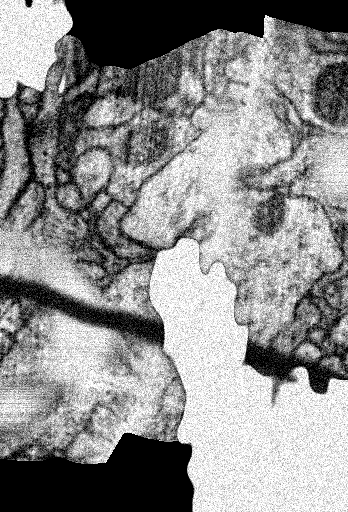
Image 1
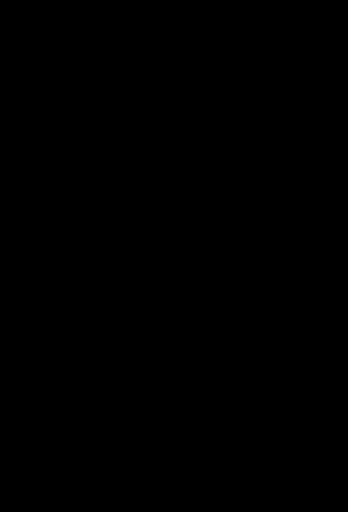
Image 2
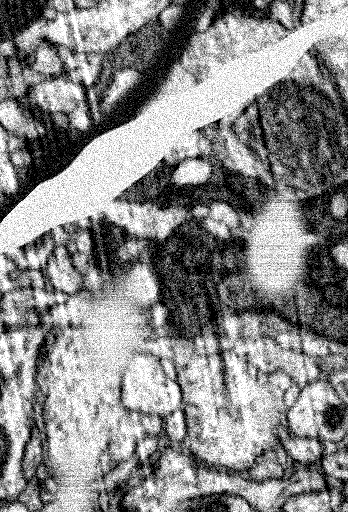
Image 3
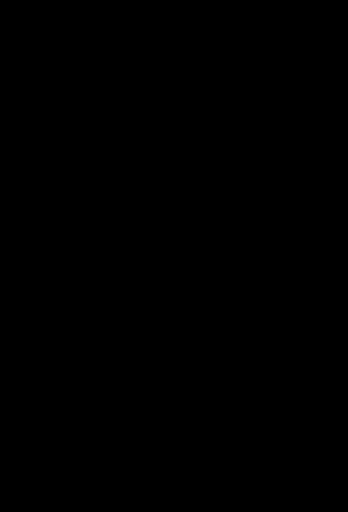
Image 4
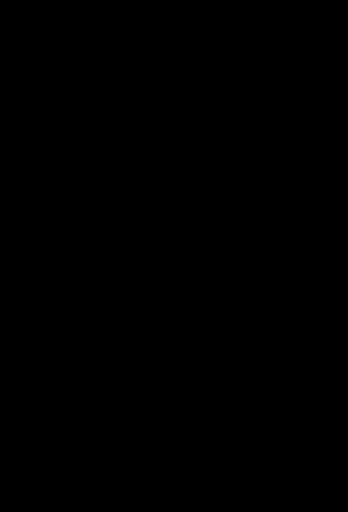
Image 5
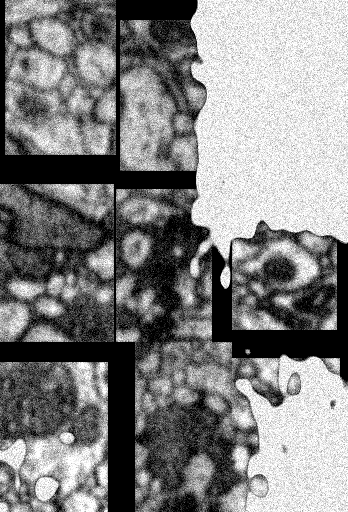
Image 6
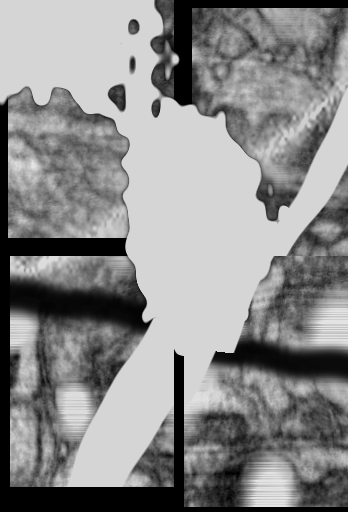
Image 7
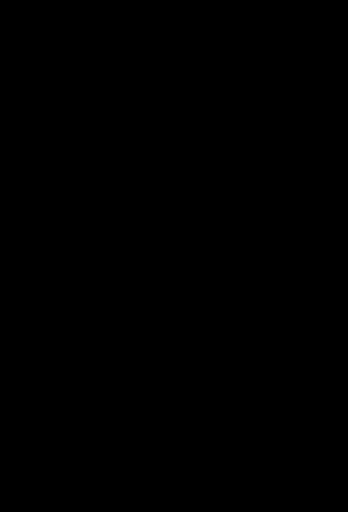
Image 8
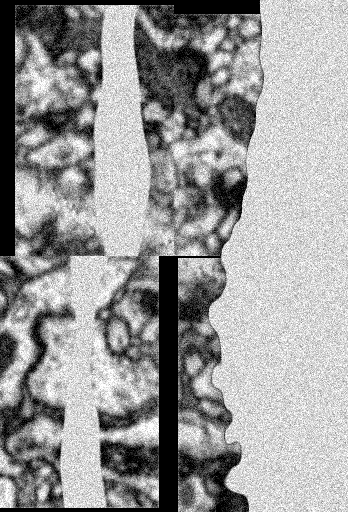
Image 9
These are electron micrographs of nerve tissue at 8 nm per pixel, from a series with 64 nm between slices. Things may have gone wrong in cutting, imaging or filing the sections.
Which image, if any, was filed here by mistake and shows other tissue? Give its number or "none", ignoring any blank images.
1

